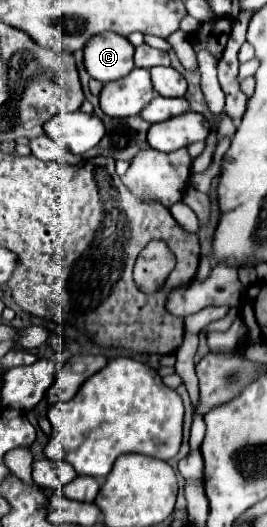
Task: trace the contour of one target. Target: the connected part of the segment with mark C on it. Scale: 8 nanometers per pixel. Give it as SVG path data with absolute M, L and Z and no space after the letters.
M118 34L90 38L84 48L84 66L88 74L102 84L120 80L134 68L134 46Z

